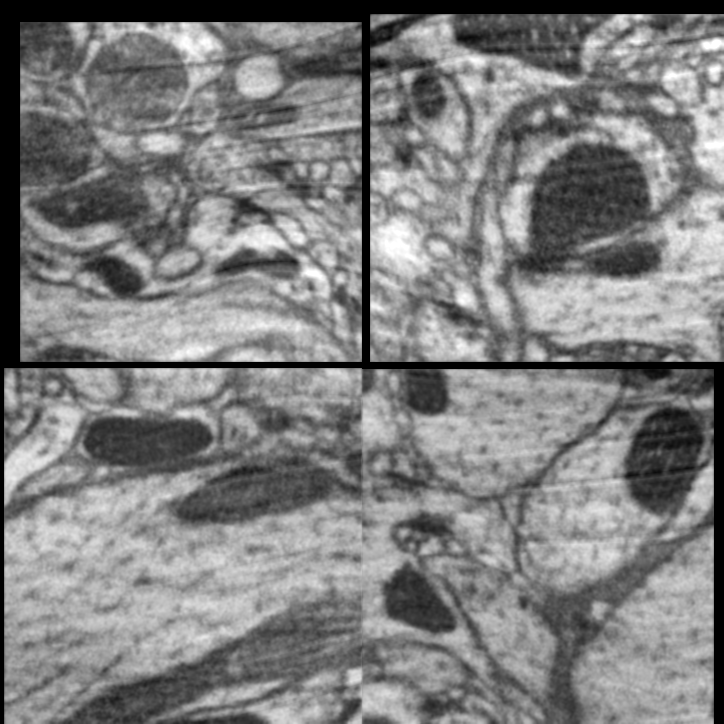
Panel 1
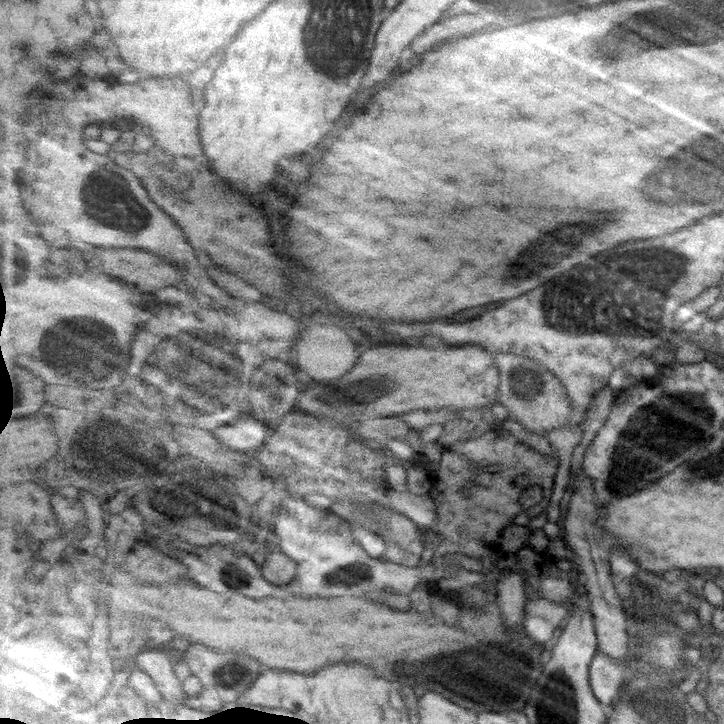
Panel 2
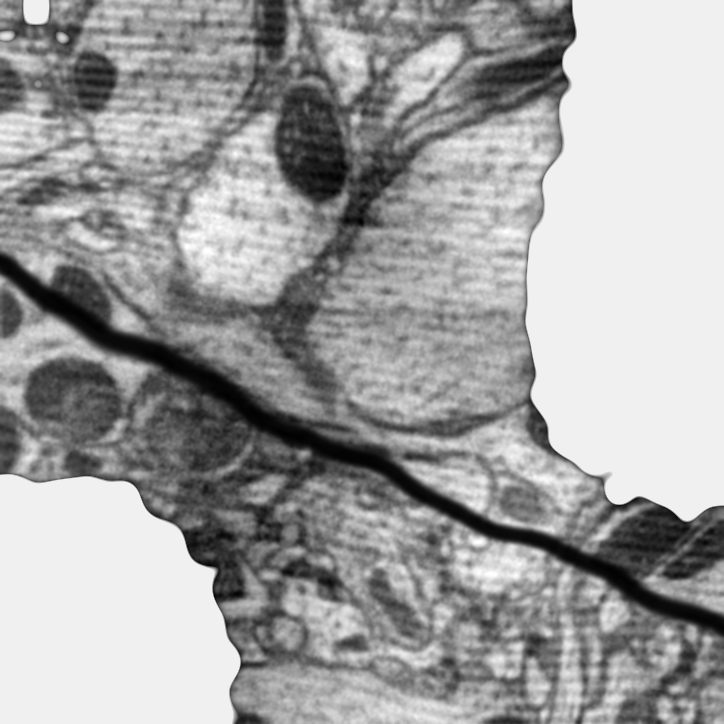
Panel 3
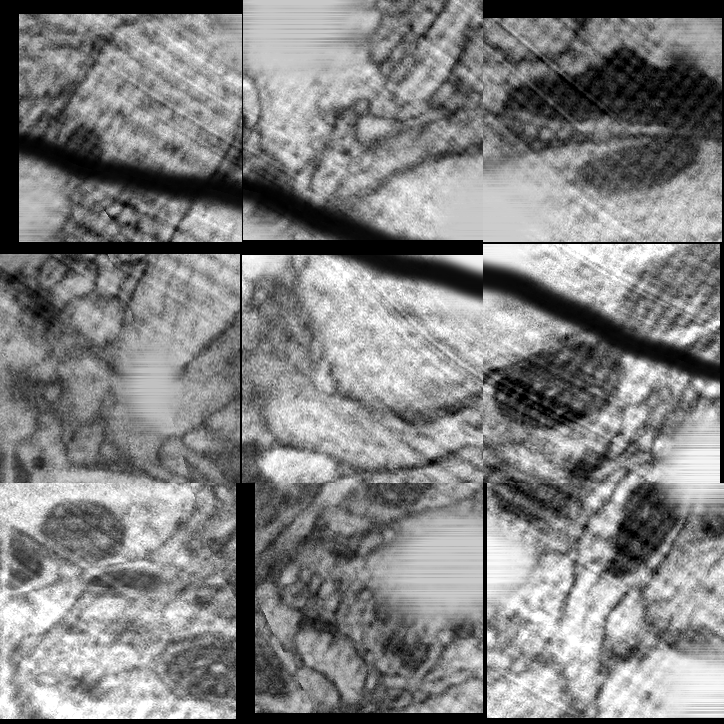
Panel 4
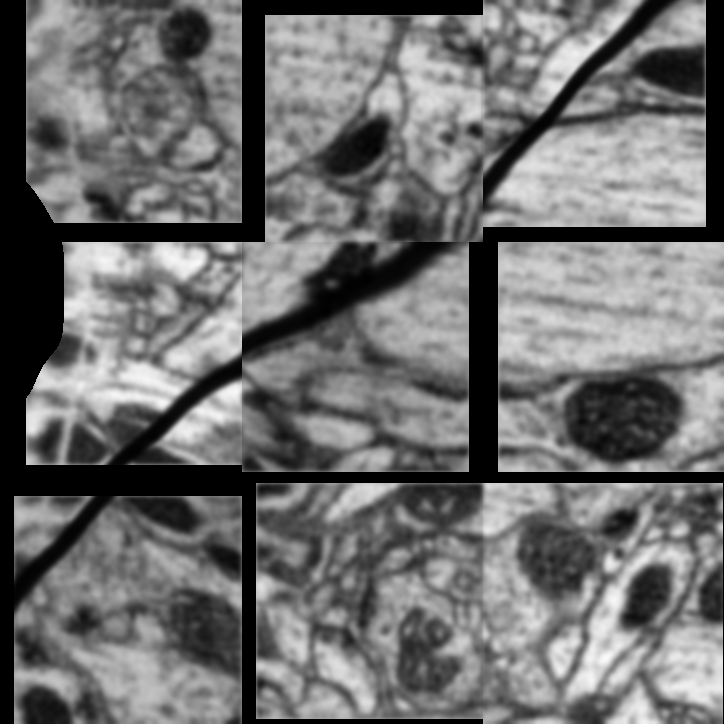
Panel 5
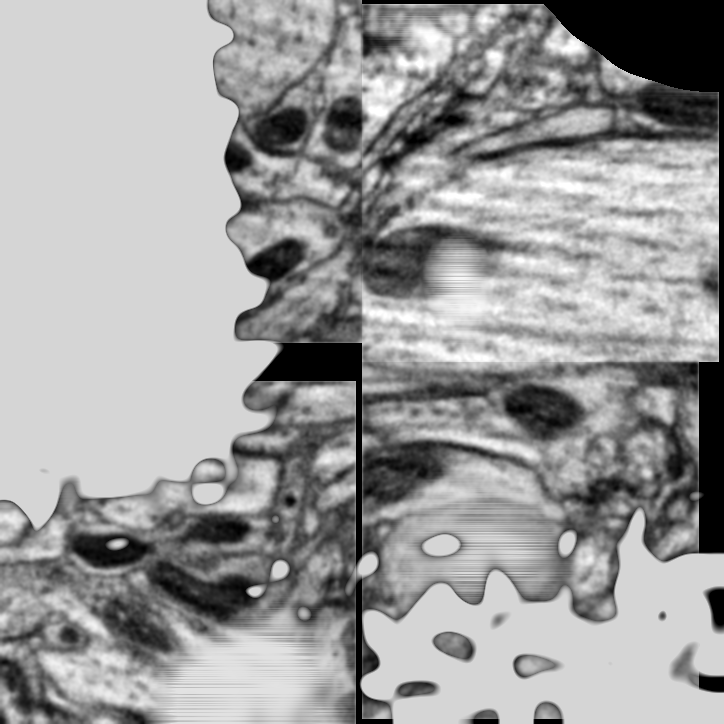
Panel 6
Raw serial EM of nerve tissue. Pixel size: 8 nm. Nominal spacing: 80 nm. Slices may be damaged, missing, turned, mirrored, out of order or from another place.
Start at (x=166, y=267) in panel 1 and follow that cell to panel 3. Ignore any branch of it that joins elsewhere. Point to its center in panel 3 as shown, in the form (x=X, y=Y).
(x=290, y=635)

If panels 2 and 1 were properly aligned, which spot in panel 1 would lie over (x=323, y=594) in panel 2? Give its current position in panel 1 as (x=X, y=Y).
(x=234, y=276)

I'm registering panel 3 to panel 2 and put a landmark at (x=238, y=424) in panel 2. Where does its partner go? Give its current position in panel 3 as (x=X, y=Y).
(x=244, y=480)

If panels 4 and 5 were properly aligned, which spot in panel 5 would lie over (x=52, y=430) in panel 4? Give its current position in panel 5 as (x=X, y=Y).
(x=128, y=326)

